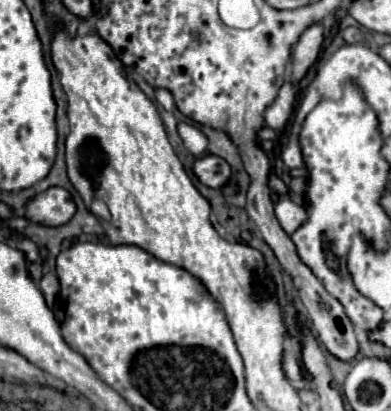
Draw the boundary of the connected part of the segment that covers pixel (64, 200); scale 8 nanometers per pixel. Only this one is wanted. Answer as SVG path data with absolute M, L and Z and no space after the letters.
M50 187L26 203L26 219L46 227L60 227L72 219L76 205L62 187Z

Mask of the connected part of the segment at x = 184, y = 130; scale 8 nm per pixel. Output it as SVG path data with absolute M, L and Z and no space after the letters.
M178 121L176 129L178 129L178 135L182 139L182 145L184 145L184 149L188 153L192 153L196 159L206 153L208 139L206 139L206 135L196 125L186 123L186 121Z

